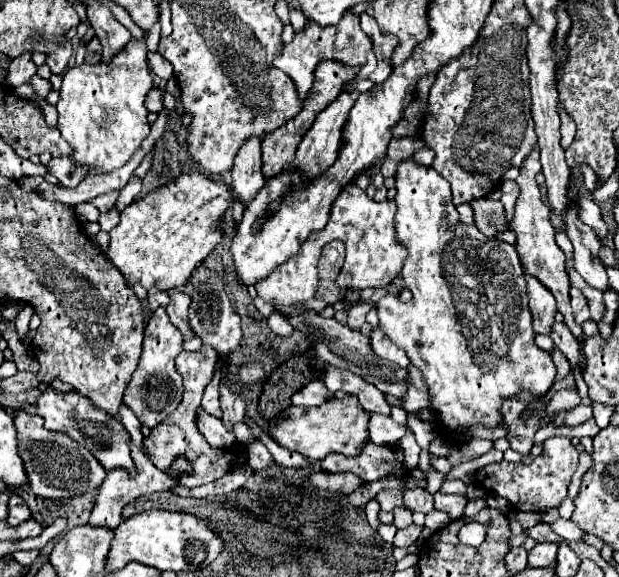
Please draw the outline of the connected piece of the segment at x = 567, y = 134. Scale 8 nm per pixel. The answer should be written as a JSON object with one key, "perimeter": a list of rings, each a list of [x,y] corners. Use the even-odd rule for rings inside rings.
{"perimeter":[[[559,100],[559,104],[557,104],[557,112],[559,112],[559,120],[561,120],[561,148],[567,148],[567,146],[573,142],[575,124],[573,124],[571,116],[565,112],[561,100]]]}

